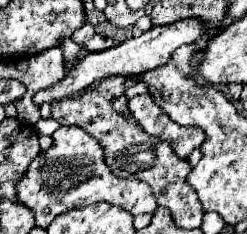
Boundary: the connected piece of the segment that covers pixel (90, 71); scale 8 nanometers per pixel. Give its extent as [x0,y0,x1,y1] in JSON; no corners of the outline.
[34,19,206,105]

